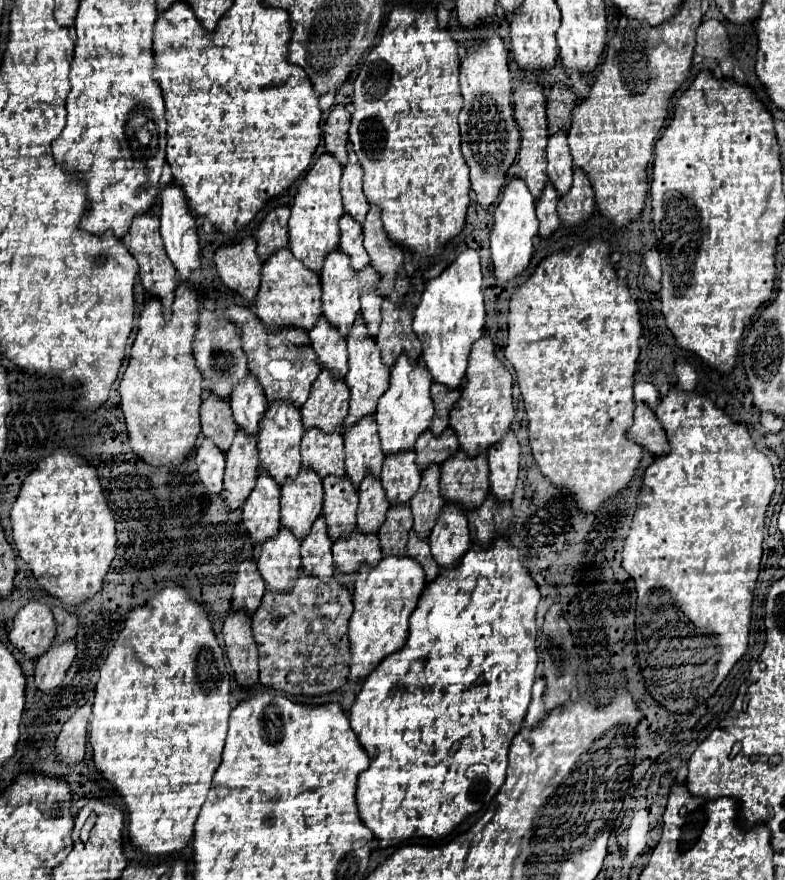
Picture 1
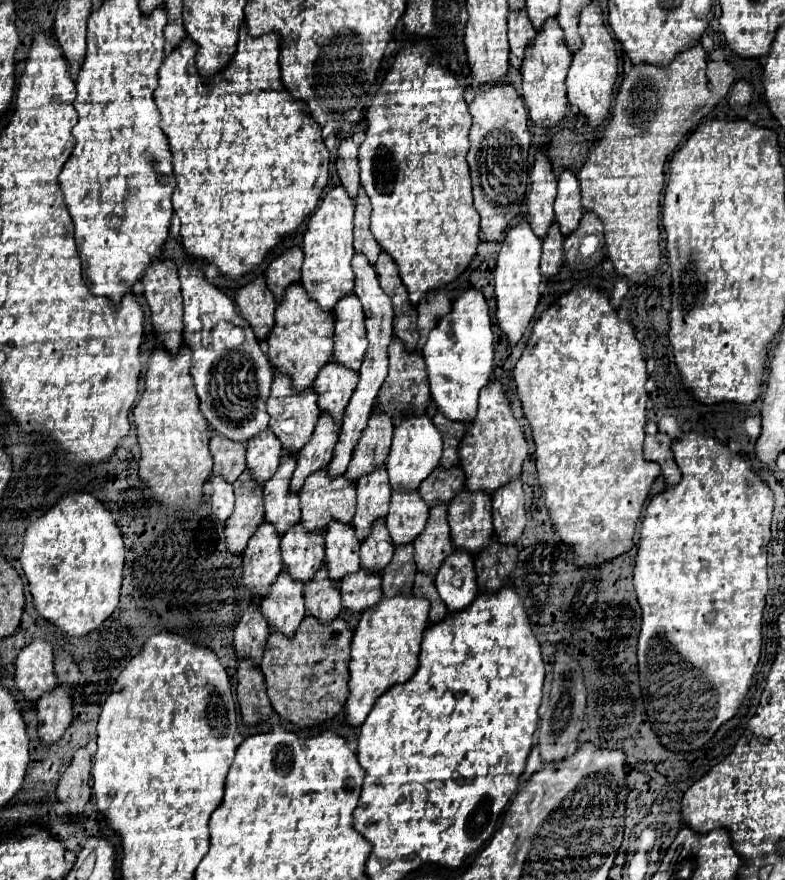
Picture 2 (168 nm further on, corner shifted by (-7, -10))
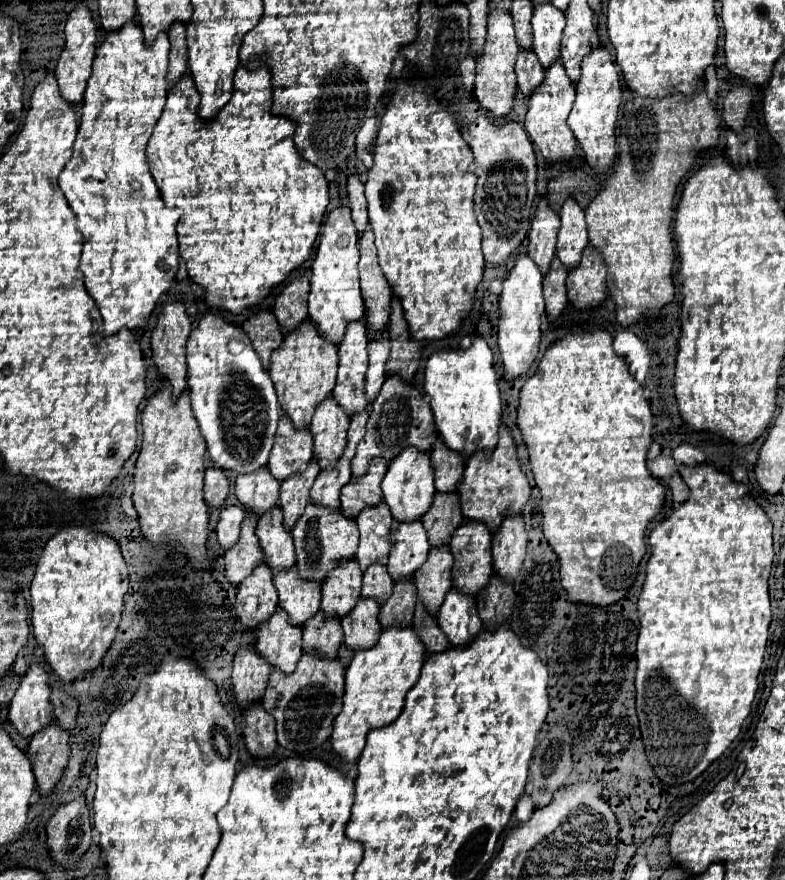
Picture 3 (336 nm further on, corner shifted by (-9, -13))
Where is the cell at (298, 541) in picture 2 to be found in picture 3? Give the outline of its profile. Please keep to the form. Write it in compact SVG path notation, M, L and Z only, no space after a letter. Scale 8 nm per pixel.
M295 565L277 571L275 587L279 591L279 607L289 613L293 625L303 625L317 613L321 601L321 583L307 583L307 579L299 579Z

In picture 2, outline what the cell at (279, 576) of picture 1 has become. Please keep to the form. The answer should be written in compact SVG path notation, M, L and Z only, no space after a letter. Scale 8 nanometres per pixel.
M281 572L273 582L269 596L261 600L261 614L271 630L293 638L301 620L305 618L303 584L293 584L293 580Z

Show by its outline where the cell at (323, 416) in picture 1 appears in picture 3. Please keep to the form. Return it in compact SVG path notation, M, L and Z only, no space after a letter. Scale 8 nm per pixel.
M311 459L311 463L307 465L307 471L303 471L303 475L291 475L291 479L285 479L281 483L279 505L283 509L287 527L293 527L295 521L303 515L303 509L309 501L309 491L319 473L321 473L319 461Z

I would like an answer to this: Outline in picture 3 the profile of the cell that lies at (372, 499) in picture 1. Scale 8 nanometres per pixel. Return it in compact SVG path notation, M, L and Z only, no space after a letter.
M371 563L363 573L363 597L373 597L379 603L385 603L393 591L393 579L387 573L387 565Z

